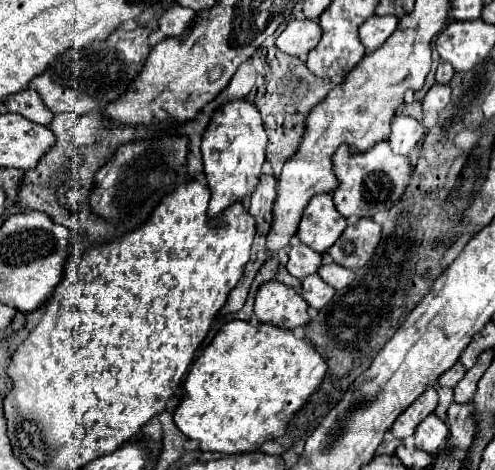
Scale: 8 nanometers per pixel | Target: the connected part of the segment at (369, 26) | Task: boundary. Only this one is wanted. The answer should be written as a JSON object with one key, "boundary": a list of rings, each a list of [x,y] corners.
{"boundary":[[[370,16],[362,26],[360,26],[360,40],[366,46],[366,52],[376,50],[378,46],[384,44],[384,40],[396,30],[398,18],[394,16]]]}

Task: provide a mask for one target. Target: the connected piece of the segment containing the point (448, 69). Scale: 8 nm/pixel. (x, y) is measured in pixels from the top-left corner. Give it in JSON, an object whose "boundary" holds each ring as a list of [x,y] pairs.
{"boundary":[[[440,62],[438,64],[438,70],[436,70],[436,82],[448,84],[452,76],[454,76],[454,68],[448,62]]]}

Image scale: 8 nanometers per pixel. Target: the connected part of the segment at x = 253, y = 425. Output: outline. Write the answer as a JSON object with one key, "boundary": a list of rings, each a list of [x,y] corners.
{"boundary":[[[230,320],[204,348],[186,376],[184,398],[174,412],[174,422],[186,438],[198,442],[200,452],[256,452],[266,440],[280,438],[286,432],[290,418],[306,404],[308,396],[318,390],[326,370],[328,366],[314,346],[294,338],[290,330],[266,324],[252,326],[242,320]]]}

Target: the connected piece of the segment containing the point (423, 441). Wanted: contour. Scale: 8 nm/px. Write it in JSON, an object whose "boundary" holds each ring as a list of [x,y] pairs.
{"boundary":[[[434,412],[428,414],[416,428],[416,434],[414,434],[414,446],[420,448],[420,450],[426,450],[430,454],[434,454],[444,442],[446,442],[446,436],[448,436],[448,426],[444,420],[440,420]]]}

